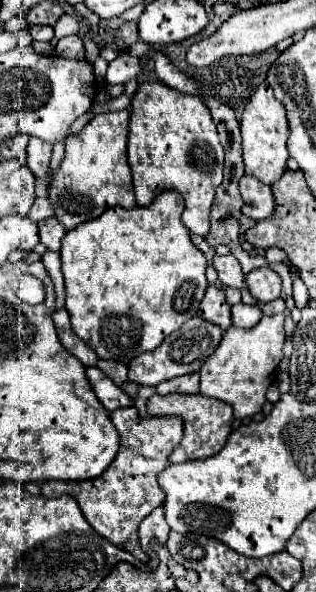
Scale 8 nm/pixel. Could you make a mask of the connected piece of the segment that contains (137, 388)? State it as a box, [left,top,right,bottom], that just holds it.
[121,381,155,417]

